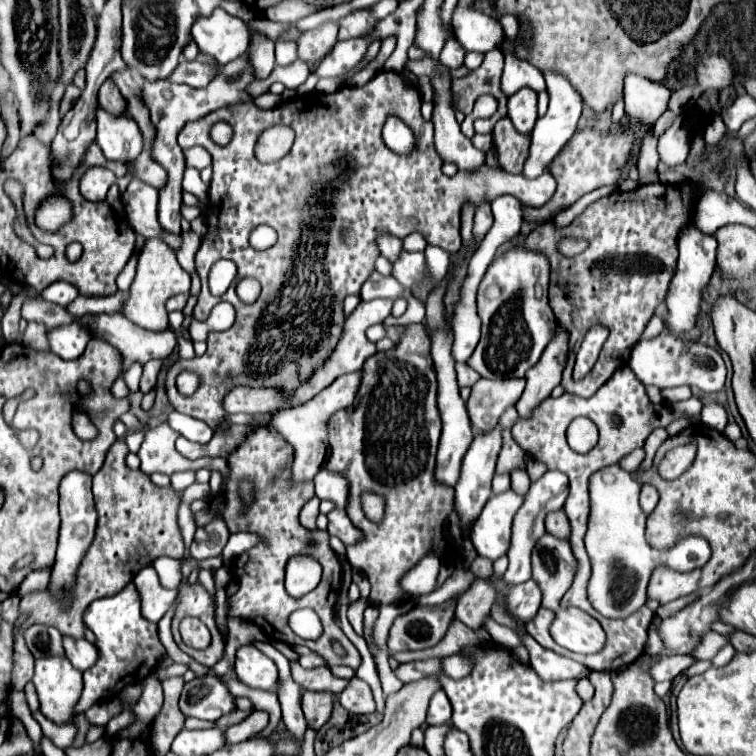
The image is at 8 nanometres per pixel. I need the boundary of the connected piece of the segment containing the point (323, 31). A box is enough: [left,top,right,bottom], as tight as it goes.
[297,22,337,64]

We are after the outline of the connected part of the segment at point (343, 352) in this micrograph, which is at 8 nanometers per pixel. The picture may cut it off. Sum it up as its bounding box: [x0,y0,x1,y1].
[291,300,395,406]

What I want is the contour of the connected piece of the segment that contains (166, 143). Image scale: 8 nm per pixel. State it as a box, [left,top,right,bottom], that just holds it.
[143,52,257,234]

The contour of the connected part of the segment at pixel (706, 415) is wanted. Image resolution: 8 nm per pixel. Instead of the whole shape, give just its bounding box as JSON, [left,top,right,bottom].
[700,402,727,432]

